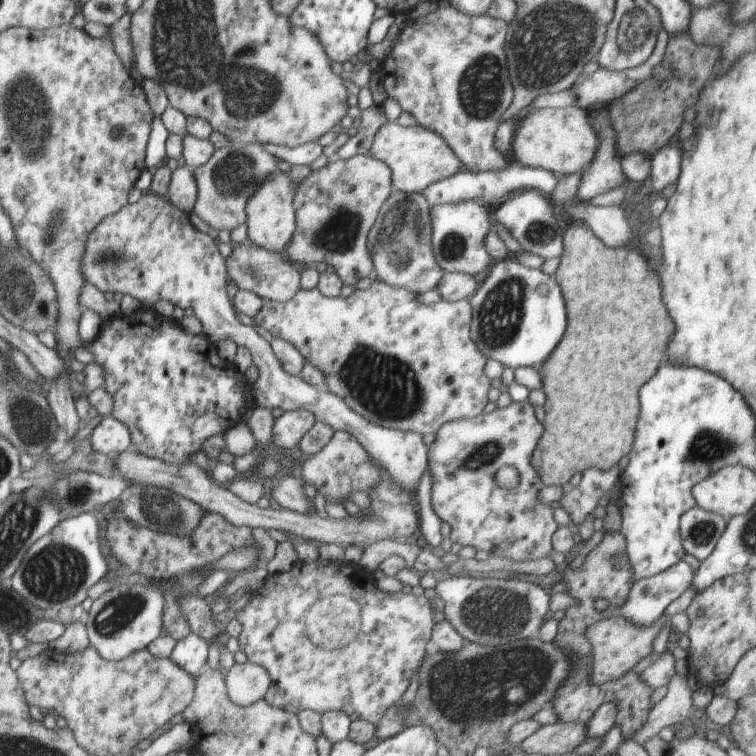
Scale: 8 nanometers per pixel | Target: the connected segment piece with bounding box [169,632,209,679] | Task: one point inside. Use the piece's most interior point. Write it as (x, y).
(191, 654)

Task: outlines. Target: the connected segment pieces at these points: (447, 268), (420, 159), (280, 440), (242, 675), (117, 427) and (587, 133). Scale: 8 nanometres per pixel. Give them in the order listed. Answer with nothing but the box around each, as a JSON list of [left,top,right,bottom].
[[432,201,495,276],[370,121,462,194],[273,411,316,449],[225,661,270,707],[90,414,130,457],[511,107,598,177]]

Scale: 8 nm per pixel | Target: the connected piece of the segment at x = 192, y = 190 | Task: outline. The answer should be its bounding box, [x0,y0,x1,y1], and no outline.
[166,167,198,212]

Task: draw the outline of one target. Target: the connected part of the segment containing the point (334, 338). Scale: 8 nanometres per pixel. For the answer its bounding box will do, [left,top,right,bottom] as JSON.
[254,275,491,436]

